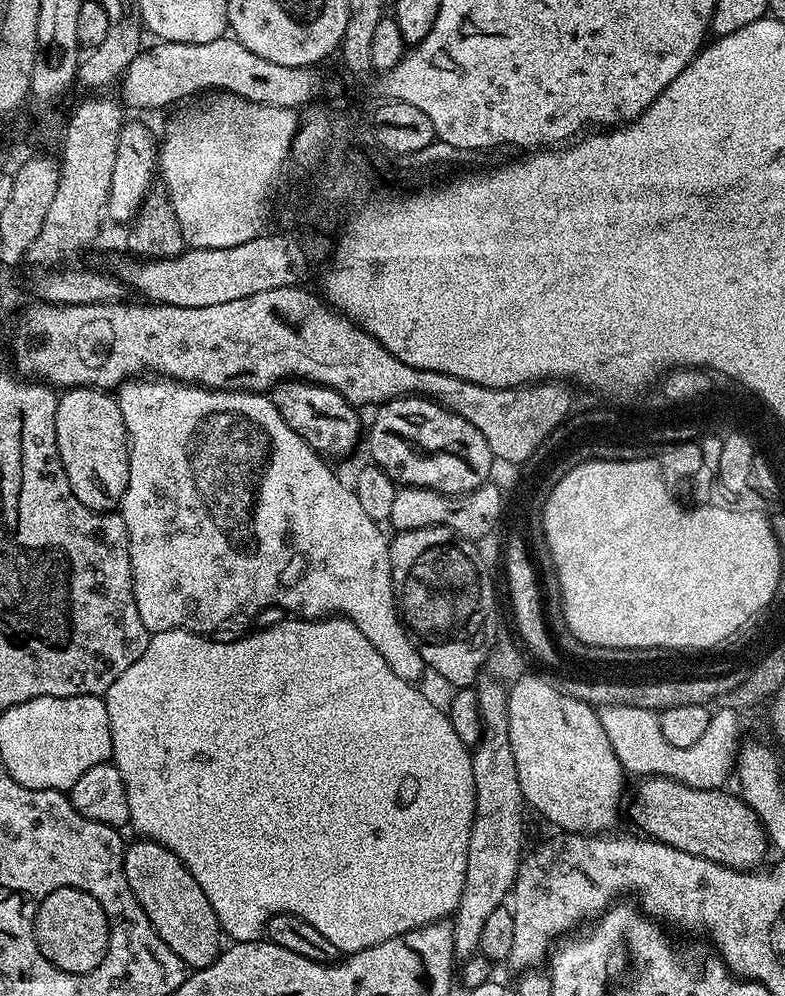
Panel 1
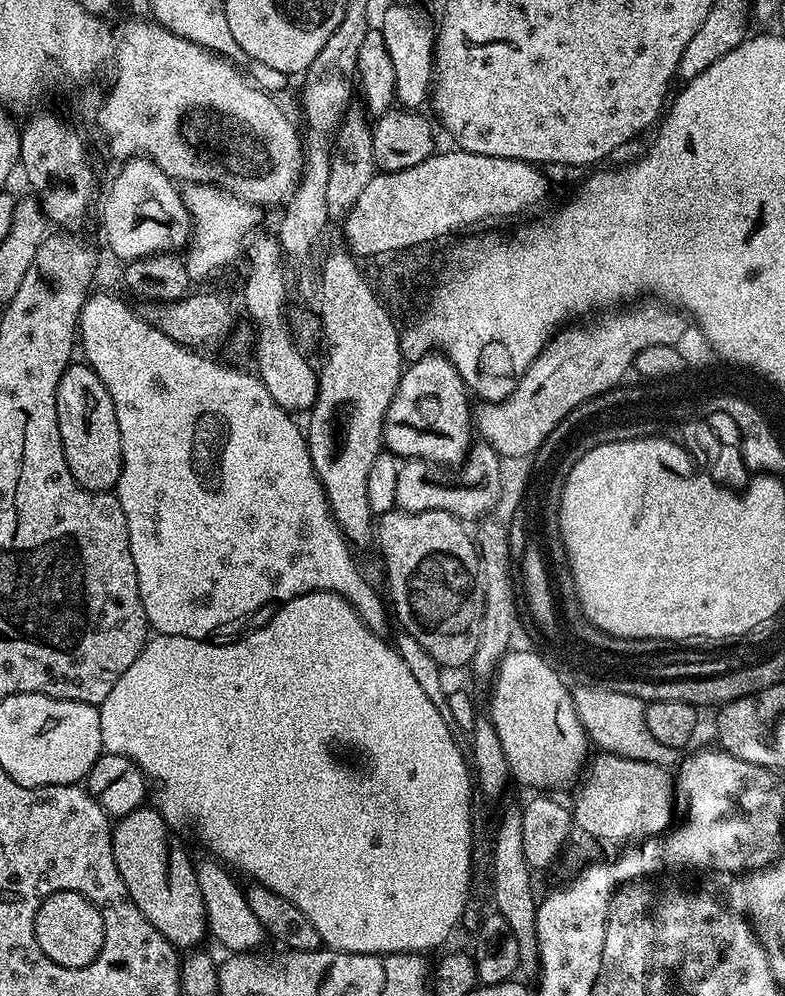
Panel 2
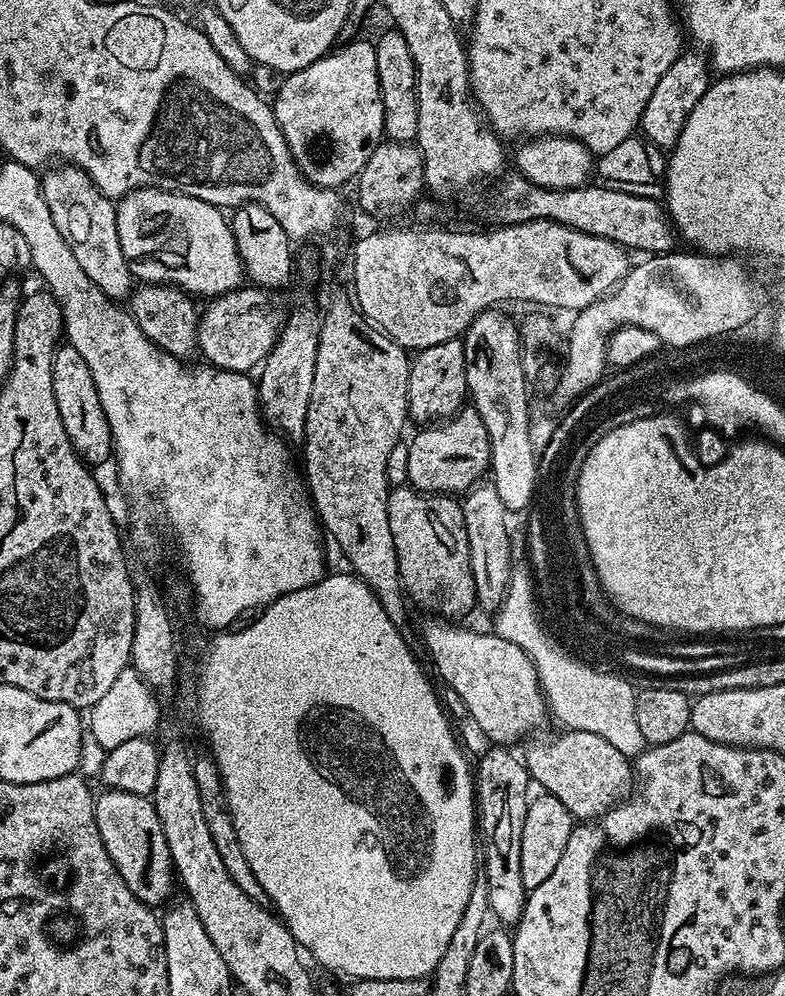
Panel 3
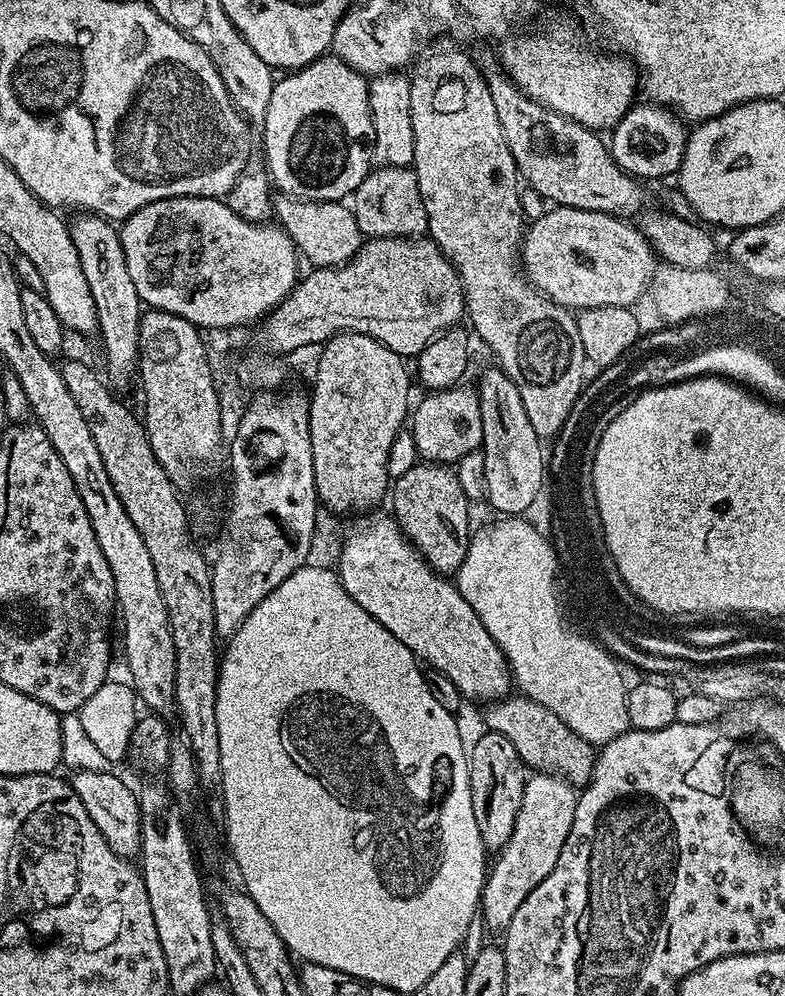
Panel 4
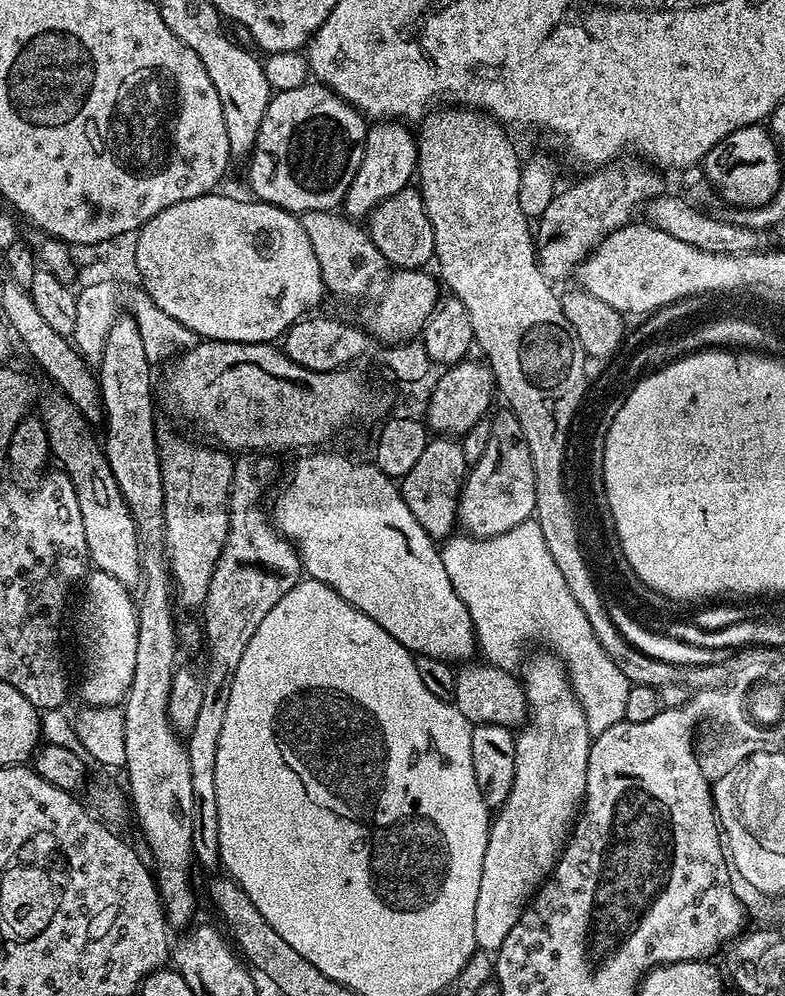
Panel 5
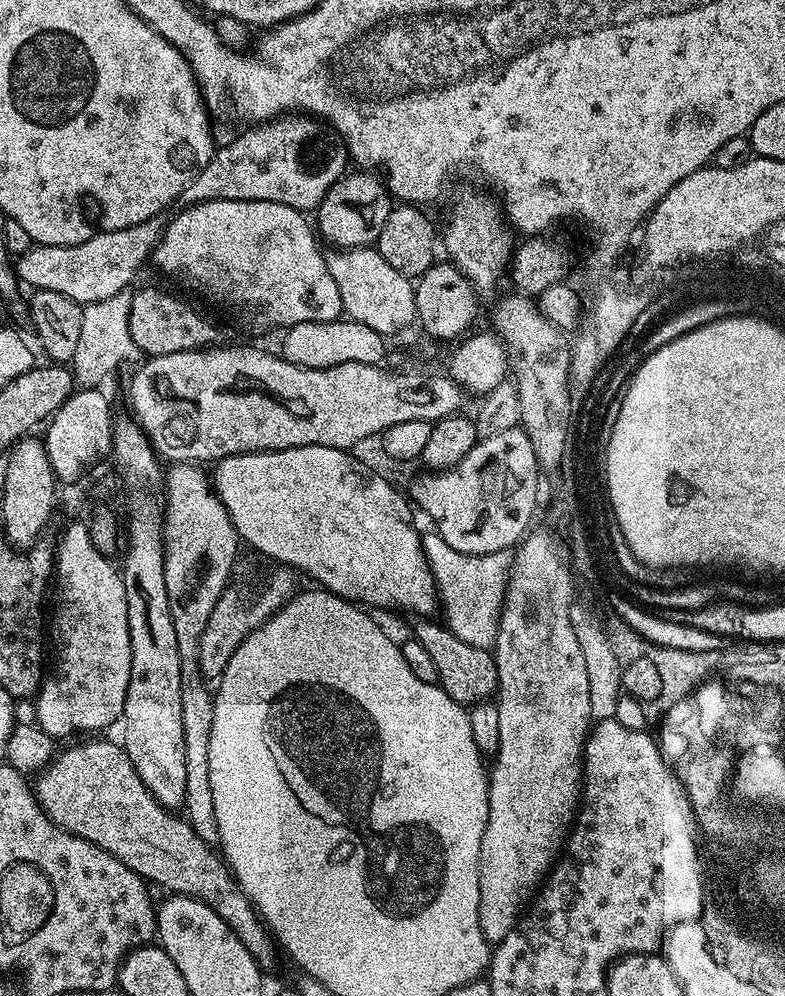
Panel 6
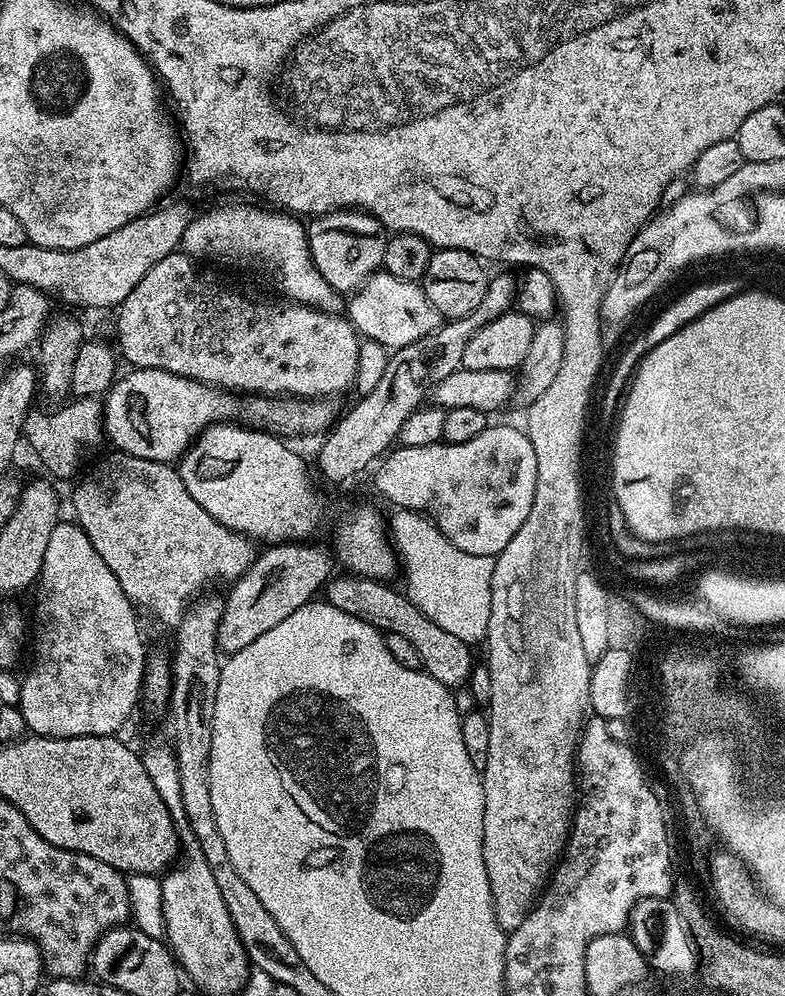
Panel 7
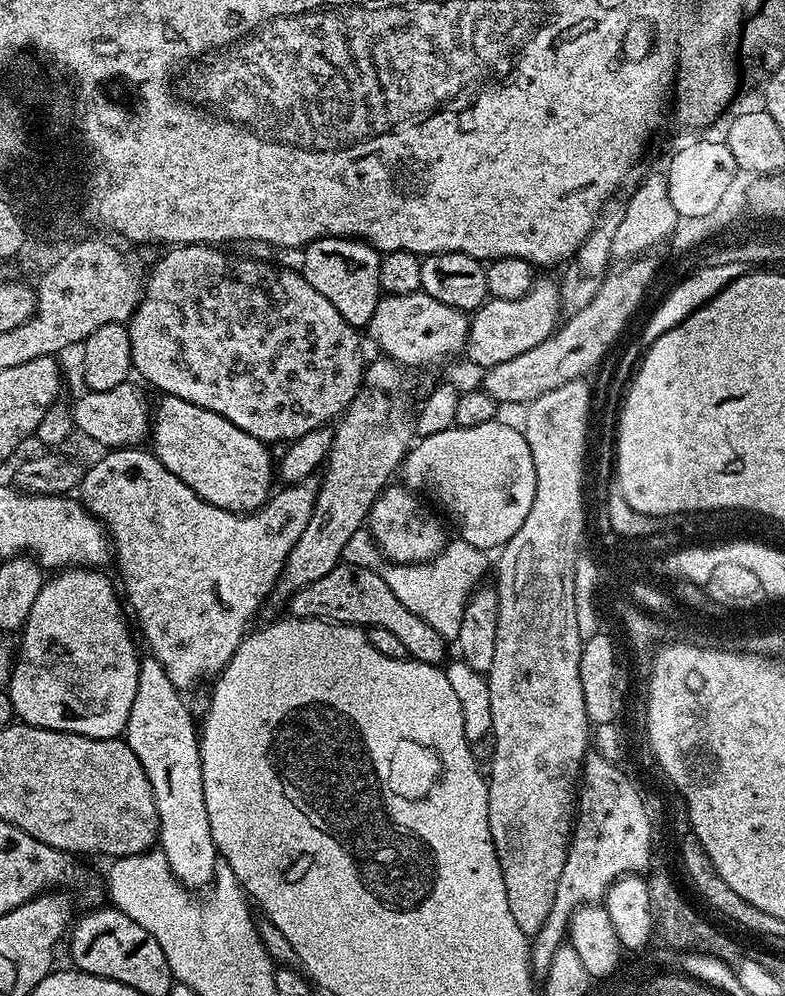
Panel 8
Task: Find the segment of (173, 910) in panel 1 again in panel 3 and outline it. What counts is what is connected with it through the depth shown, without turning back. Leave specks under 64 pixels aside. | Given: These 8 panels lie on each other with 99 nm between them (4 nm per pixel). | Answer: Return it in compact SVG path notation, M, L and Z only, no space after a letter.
M105 789L101 793L95 797L94 806L95 824L102 844L130 892L148 907L158 908L169 898L176 878L156 805L149 797L125 791Z

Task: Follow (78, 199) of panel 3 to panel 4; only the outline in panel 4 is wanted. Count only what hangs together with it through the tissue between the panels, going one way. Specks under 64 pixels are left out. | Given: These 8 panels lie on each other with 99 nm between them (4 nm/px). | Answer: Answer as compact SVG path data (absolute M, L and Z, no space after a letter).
M80 214L77 217L76 221L71 221L70 231L74 250L78 250L82 274L86 274L86 286L90 286L90 294L94 298L98 334L104 338L104 354L118 381L128 380L131 376L133 379L140 358L142 305L126 266L126 254L122 250L117 225L102 216Z

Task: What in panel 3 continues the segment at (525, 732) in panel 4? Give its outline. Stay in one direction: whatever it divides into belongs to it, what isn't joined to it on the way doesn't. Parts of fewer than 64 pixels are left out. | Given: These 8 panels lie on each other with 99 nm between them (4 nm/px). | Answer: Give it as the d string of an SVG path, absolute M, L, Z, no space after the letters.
M573 728L560 730L560 733L558 733L557 736L552 736L549 740L540 740L537 744L530 745L525 752L522 752L522 759L525 768L528 770L529 777L531 777L535 783L537 780L537 782L544 787L541 789L543 789L547 795L558 798L558 802L562 802L562 806L566 806L566 810L570 810L573 821L576 822L597 820L600 816L604 816L609 810L611 810L611 808L615 808L620 801L628 799L634 788L634 764L630 757L626 754L622 754L622 750L618 750L614 746L610 746L610 742L606 742L606 738L601 738L599 734L589 734L587 730L574 730Z

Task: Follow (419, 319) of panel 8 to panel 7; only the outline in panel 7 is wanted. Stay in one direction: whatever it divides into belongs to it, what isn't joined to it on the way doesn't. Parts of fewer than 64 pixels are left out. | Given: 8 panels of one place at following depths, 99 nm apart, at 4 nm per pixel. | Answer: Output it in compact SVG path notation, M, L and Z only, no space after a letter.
M377 270L357 292L351 293L346 304L346 316L364 340L381 343L386 349L395 350L418 342L436 331L442 317L436 307L426 298L423 287L417 281L394 278L394 274Z

